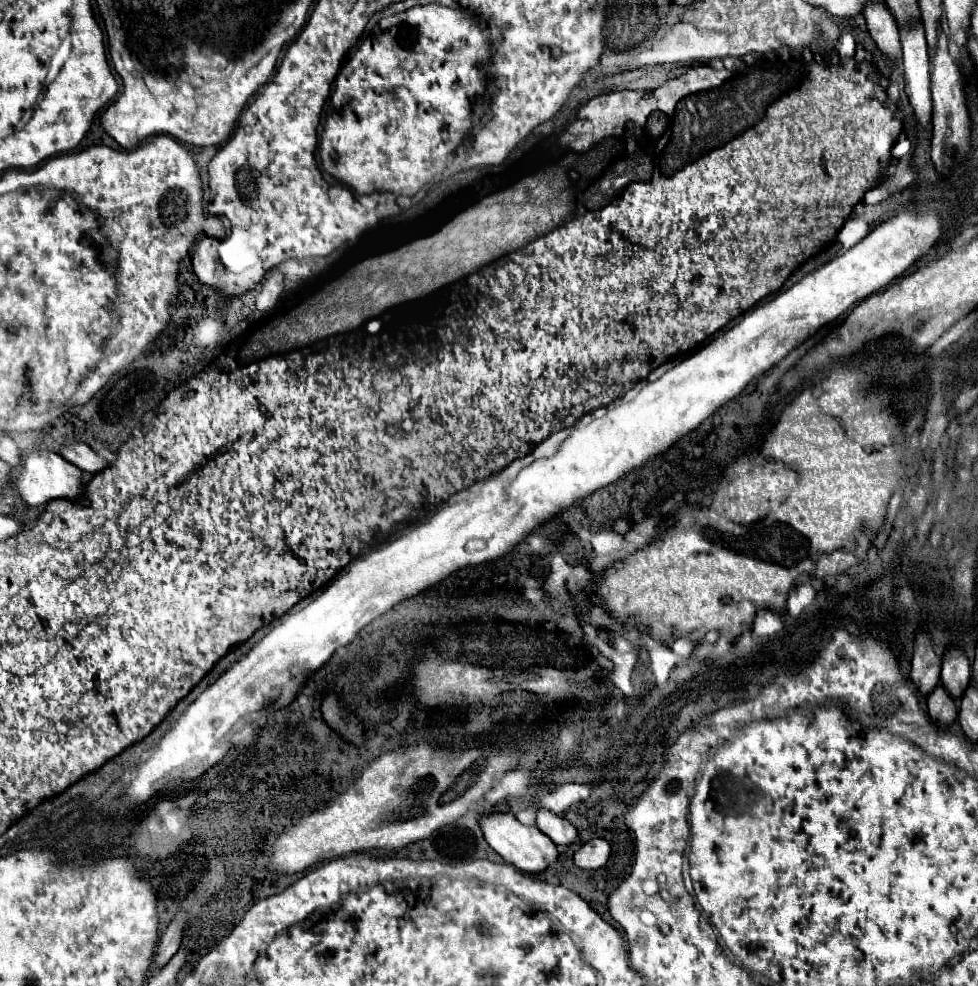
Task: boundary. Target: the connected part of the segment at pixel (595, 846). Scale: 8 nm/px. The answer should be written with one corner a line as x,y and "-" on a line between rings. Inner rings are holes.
591,838
581,848
575,850
573,864
579,868
585,868
585,870
597,870
609,860
609,852
611,852
611,848
605,840

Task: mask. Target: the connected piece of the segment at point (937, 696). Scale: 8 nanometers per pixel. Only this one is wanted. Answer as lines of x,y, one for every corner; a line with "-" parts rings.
937,684
927,694
927,708
929,708
931,720
937,722
937,724
941,724
941,726
951,724
955,720
955,716
957,716
957,702
943,688
943,684

